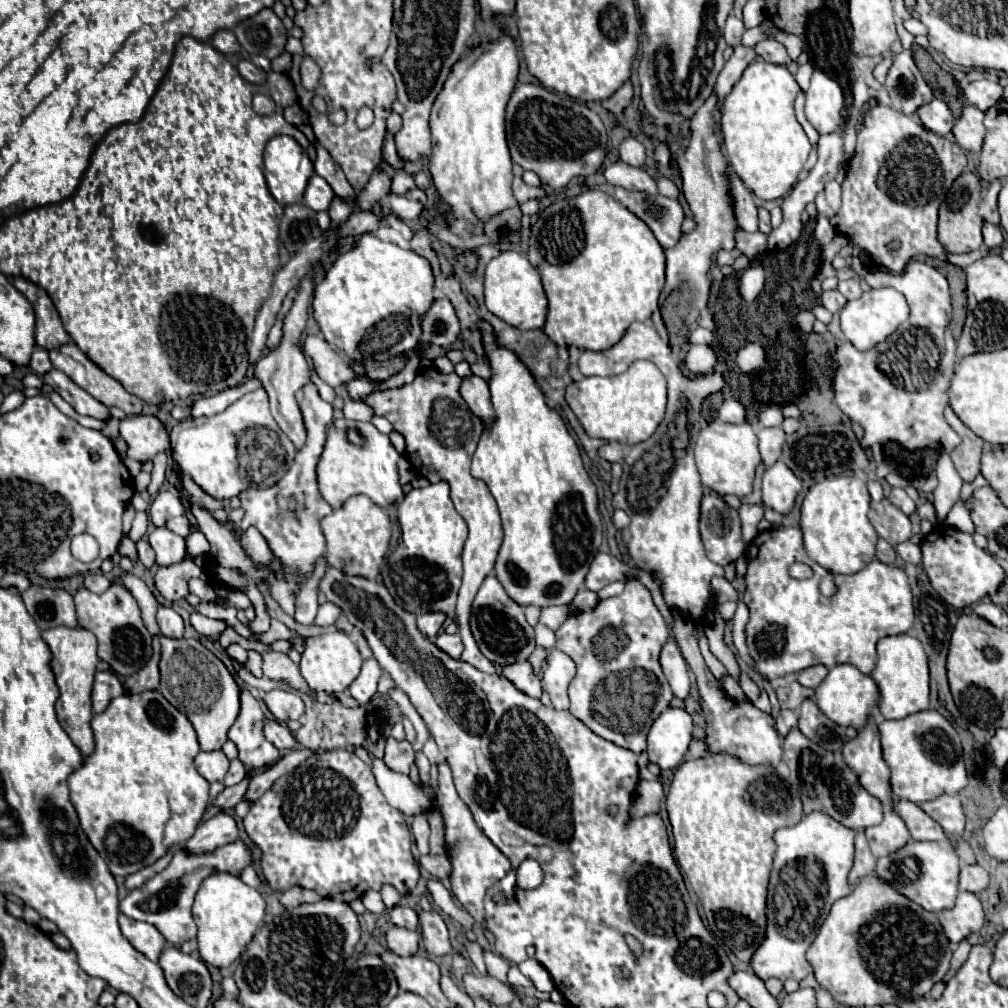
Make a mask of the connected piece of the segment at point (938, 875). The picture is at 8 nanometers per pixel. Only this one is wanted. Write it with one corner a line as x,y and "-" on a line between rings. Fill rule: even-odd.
909,842
905,848
901,848
895,854
889,854
885,858
877,860
877,876
881,876
885,882
889,882
895,890
899,890
903,896
913,900
915,904
923,906
929,912
941,912
945,908
953,908
957,898
957,878
959,878
959,858
957,852
949,844
937,844
937,842
-
903,858
915,858
919,862
921,874
917,880
905,878
905,872
901,870

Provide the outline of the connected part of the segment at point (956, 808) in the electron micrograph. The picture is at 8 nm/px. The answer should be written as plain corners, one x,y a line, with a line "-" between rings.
939,796
919,804
949,836
961,836
965,828
965,814
959,796

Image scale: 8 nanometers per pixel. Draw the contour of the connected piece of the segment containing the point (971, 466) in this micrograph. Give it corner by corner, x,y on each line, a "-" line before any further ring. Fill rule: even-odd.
951,406
945,408
945,420
949,422
949,426
961,436
961,444
951,452
953,464
959,472
959,476
965,482
971,482
977,474
979,474
979,460
981,460
981,448
983,448
983,440
971,432
959,418
957,414
951,410

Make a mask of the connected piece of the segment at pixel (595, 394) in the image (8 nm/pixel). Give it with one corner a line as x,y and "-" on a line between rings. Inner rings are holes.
637,360
619,376
591,376
581,382
571,382
567,388
567,404
591,438
637,444
645,442
663,420
667,386
663,374
653,362

